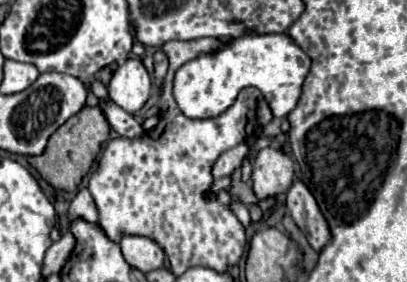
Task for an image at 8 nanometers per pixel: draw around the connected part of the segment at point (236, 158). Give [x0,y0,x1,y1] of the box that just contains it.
[212,144,248,178]

